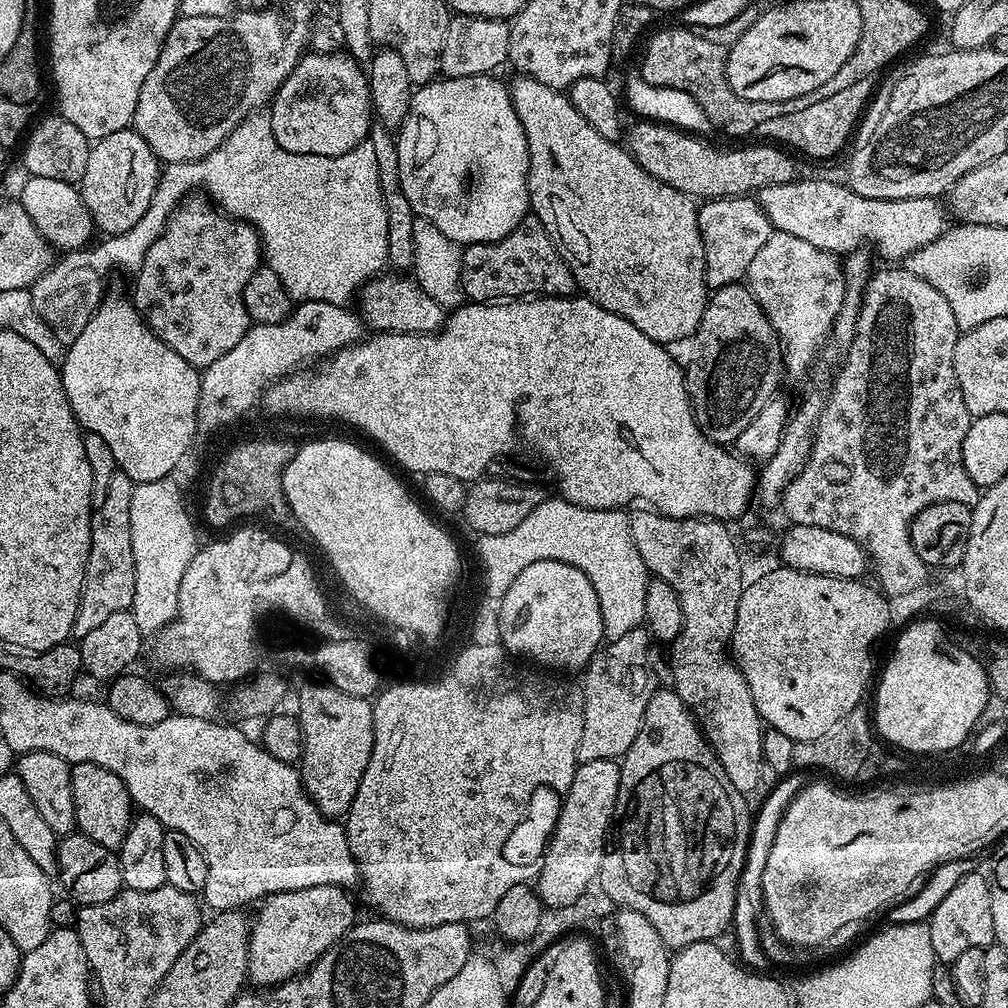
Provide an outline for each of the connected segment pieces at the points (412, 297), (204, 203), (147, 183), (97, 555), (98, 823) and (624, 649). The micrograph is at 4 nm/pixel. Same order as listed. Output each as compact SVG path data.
M381 274L372 277L358 293L358 315L369 329L376 332L414 332L417 334L435 334L440 331L441 321L445 319L445 309L438 302L434 302L434 298L430 298L430 294L426 294L426 290L422 290L416 283L415 279L404 276L388 276L389 274Z
M189 194L176 205L162 234L146 250L130 299L159 340L203 370L248 332L250 319L243 292L261 267L259 232L245 221L233 220L207 195Z
M131 127L95 141L88 150L86 174L78 181L80 197L90 210L93 225L99 231L101 228L105 237L130 230L130 226L146 214L146 206L150 206L150 198L154 198L161 171L162 164L154 150L150 150L148 143Z
M116 471L110 478L106 498L96 504L90 526L90 550L84 571L84 588L80 591L78 614L74 618L72 636L90 634L110 614L127 612L136 604L138 585L134 582L134 546L130 538L130 498L134 498L136 484L126 473Z
M82 762L72 765L70 786L74 790L74 814L76 827L84 835L102 846L116 850L126 838L126 830L132 824L134 805L122 778L97 764Z
M643 627L622 634L622 638L608 640L593 656L587 668L583 669L584 721L582 738L578 742L578 761L619 761L630 750L646 706L654 691L654 679L649 665L650 636Z

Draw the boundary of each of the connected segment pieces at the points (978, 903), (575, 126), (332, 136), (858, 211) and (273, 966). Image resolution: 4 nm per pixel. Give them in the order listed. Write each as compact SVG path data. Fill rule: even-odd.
M983 871L967 874L954 890L939 902L926 921L930 930L930 946L934 946L937 961L949 966L967 952L989 948L996 939L994 914L990 911L990 880Z
M523 74L517 75L515 78L517 80L511 81L510 84L510 95L514 110L522 122L524 133L528 139L528 195L530 197L530 208L534 216L536 212L537 218L544 223L541 224L543 231L547 232L549 237L558 245L558 251L564 263L571 268L572 275L576 277L579 291L608 312L613 312L630 322L634 322L634 326L638 326L638 330L642 330L642 334L646 334L646 338L650 338L659 344L673 346L672 344L678 343L679 340L685 339L684 341L687 341L695 336L696 329L699 328L700 319L704 313L705 303L710 296L704 278L704 247L702 246L700 227L696 217L698 211L697 201L693 197L687 196L685 192L674 190L674 186L654 178L646 170L642 170L640 163L625 151L621 145L620 149L618 145L612 144L616 142L613 142L609 137L594 131L586 122L586 118L582 118L582 114L572 105L571 99L563 91L546 86L542 82ZM636 296L644 296L649 310L652 311L652 316L640 316L639 310L632 305L636 300Z
M343 51L339 52L313 52L300 57L300 61L294 66L294 70L286 78L286 82L282 82L282 86L277 90L276 95L270 101L270 115L272 117L272 129L274 130L274 138L278 142L278 146L282 146L282 150L290 150L290 154L318 154L319 156L337 156L338 154L346 154L350 150L354 150L354 146L365 143L369 139L368 131L374 125L374 113L372 111L372 99L370 98L370 90L368 89L368 78L365 69L361 65L356 64L351 56Z
M793 178L785 184L759 189L758 203L775 231L794 234L794 238L802 238L802 242L833 254L847 254L867 246L884 262L907 261L910 254L937 240L949 227L945 205L939 199L875 200L862 198L854 189L840 184L832 180Z
M339 884L310 886L306 890L274 892L259 905L260 913L251 921L248 938L248 980L261 989L274 988L296 976L303 976L313 964L326 954L357 923L356 908L347 891Z

